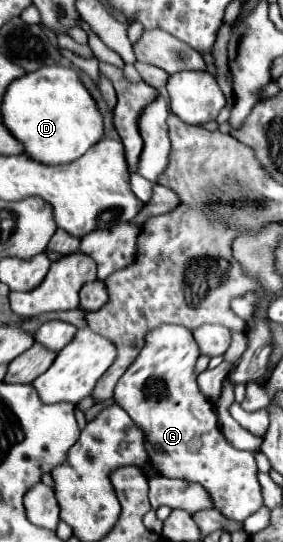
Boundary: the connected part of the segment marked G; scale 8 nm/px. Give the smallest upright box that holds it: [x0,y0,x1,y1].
[115,325,263,521]

